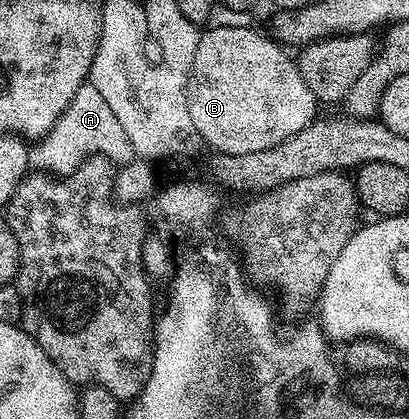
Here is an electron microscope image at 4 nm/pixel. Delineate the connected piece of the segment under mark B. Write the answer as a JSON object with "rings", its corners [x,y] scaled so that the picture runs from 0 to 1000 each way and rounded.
{"rings":[[[616,62],[606,64],[506,64],[487,86],[482,119],[474,126],[472,155],[457,186],[455,251],[465,279],[465,305],[482,313],[489,327],[516,351],[523,363],[543,370],[589,372],[601,365],[628,365],[645,356],[672,353],[687,337],[704,334],[719,317],[768,291],[780,260],[778,239],[765,232],[763,215],[748,203],[736,184],[736,174],[724,155],[724,143],[707,129],[670,91],[655,81],[638,81],[621,72]]]}

